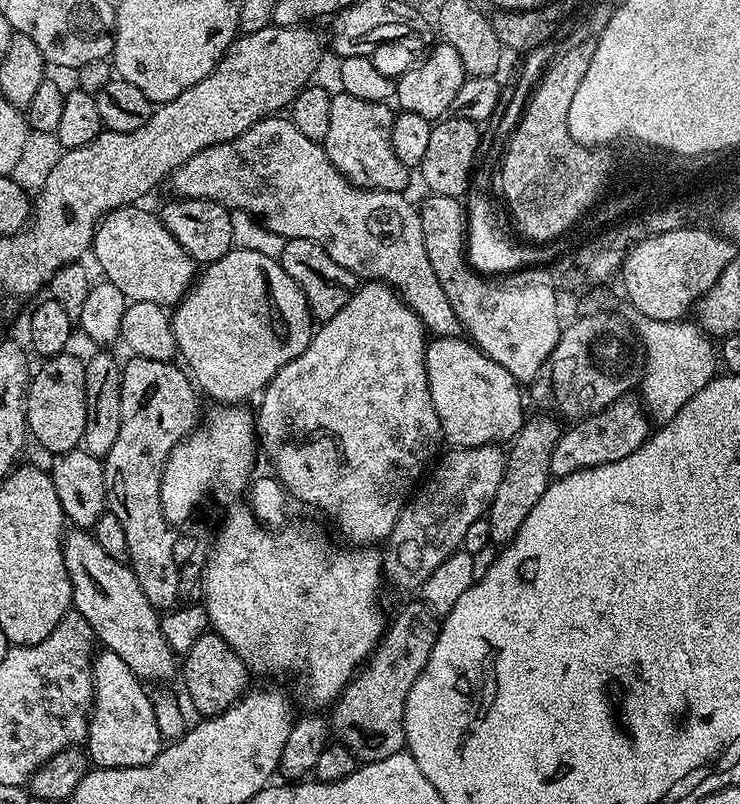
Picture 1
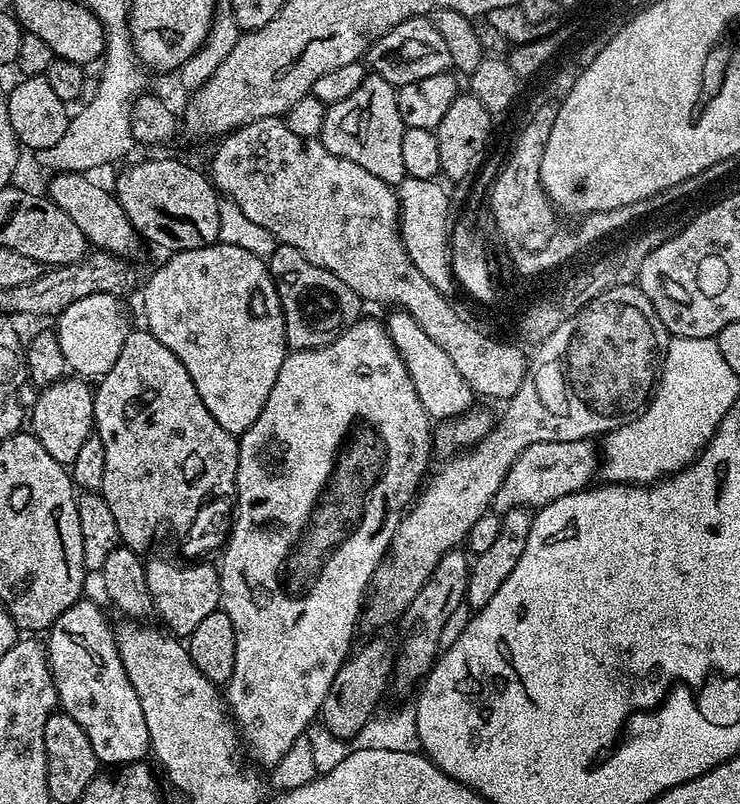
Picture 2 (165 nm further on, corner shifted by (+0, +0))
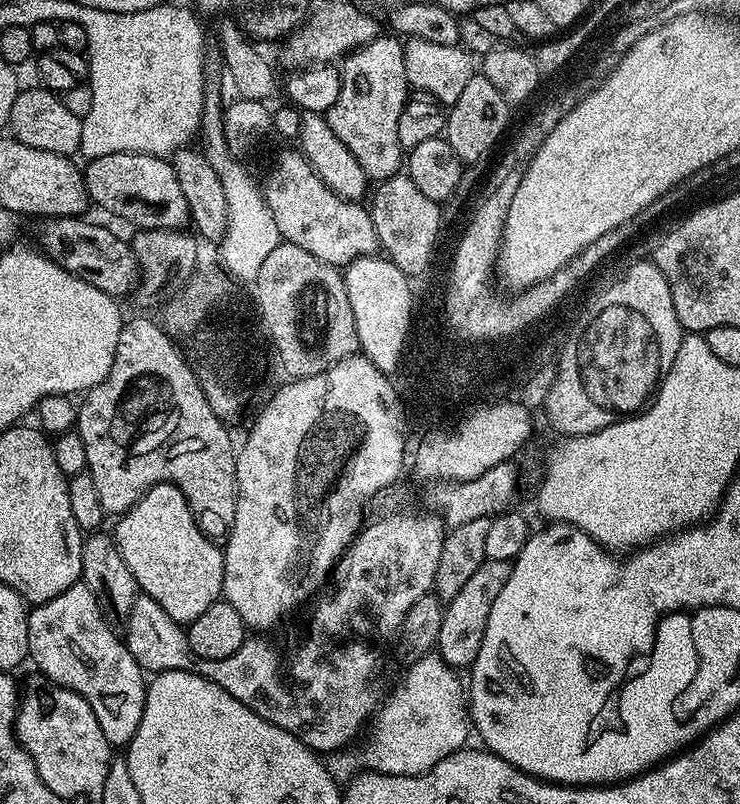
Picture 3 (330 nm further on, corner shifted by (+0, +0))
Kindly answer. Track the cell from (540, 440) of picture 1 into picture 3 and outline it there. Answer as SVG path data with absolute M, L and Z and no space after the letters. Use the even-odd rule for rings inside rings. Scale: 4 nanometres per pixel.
M484 559L482 566L478 566L478 570L474 570L474 575L466 581L466 586L462 586L462 590L458 590L458 594L454 594L454 598L447 601L435 651L453 670L471 669L474 658L478 658L478 650L482 650L482 634L486 634L486 622L490 622L490 610L494 610L494 601L498 599L498 594L502 594L502 586L506 586L507 580L510 579L512 565L513 561L510 560Z

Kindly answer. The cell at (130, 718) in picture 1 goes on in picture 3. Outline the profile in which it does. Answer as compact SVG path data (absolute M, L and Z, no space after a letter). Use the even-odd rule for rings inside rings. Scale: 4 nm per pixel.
M84 583L70 586L58 598L50 602L35 605L28 614L28 650L31 663L36 663L41 673L54 684L60 684L77 692L86 702L90 702L90 710L94 710L94 718L98 718L98 726L102 726L102 734L106 734L106 742L113 746L127 746L138 726L142 722L144 694L146 691L146 673L134 662L134 654L124 644L123 639L112 628L107 616L94 598L90 586Z

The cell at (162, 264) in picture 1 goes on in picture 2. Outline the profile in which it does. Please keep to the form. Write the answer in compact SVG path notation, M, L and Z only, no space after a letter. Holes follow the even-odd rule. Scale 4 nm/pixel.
M58 172L51 179L53 180L46 189L48 199L66 210L66 214L70 214L70 218L77 224L78 230L82 230L93 249L110 252L114 256L131 257L138 237L130 218L126 218L126 210L122 210L122 206L109 189L107 192L102 185L87 180L90 178L79 172Z

